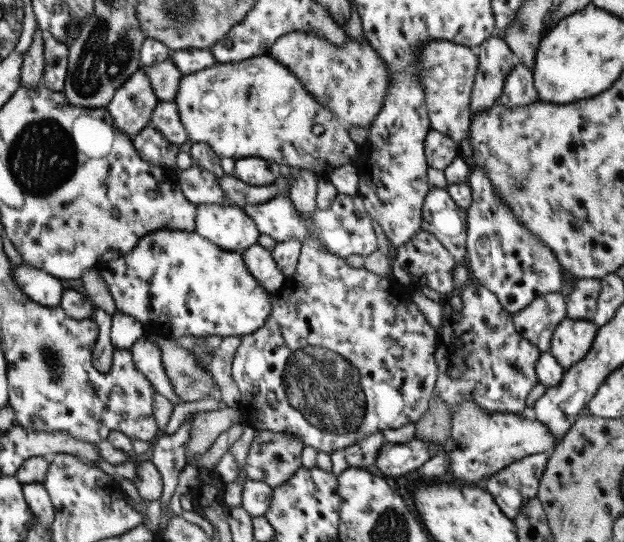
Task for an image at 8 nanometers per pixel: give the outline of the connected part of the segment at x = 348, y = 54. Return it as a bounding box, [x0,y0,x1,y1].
[270,31,391,128]

